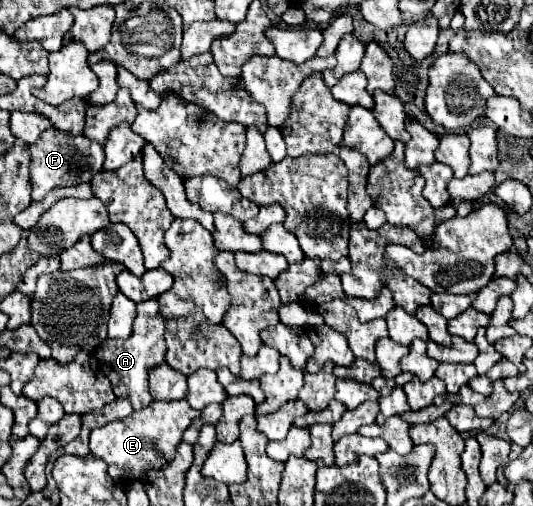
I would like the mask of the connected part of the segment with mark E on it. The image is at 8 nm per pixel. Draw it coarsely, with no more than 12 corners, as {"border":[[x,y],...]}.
{"border":[[153,401],[91,431],[91,455],[139,479],[161,469],[199,415]]}

